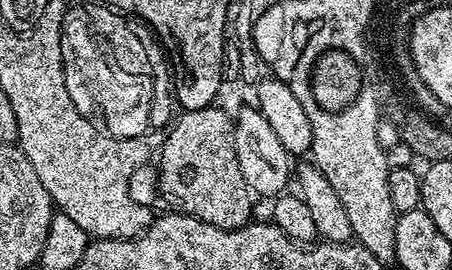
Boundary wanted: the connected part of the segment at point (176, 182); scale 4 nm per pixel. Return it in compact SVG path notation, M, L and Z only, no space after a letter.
M215 104L200 110L188 110L180 115L175 127L169 132L166 131L162 147L157 154L160 196L171 205L168 207L172 211L188 214L205 224L213 224L213 228L240 230L252 221L253 195L247 189L245 176L241 176L241 168L235 165L235 123L232 115Z

